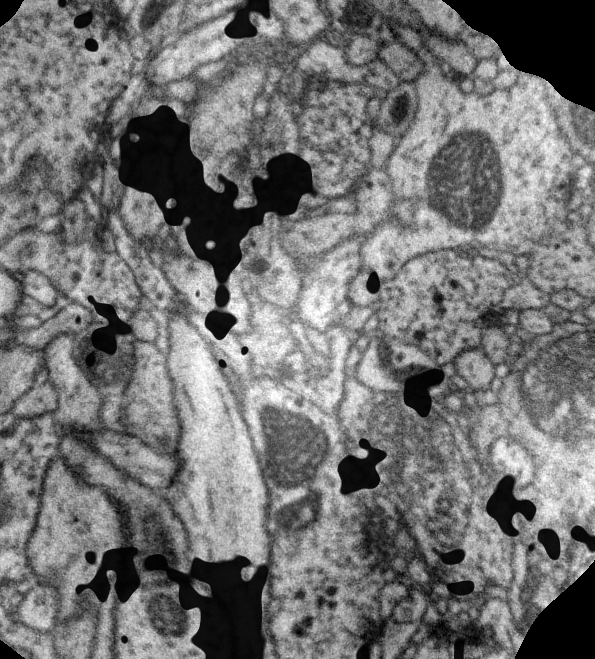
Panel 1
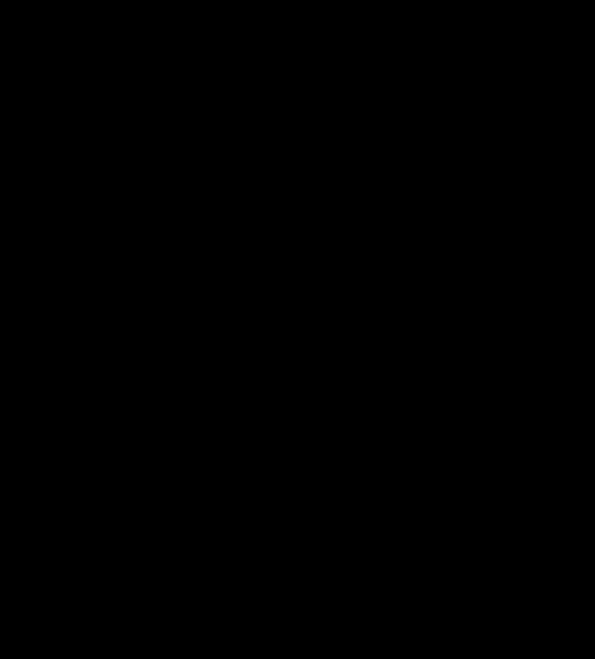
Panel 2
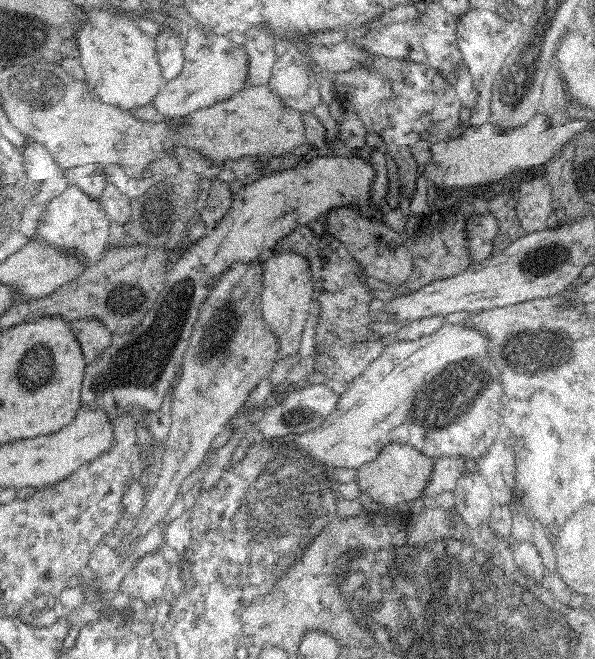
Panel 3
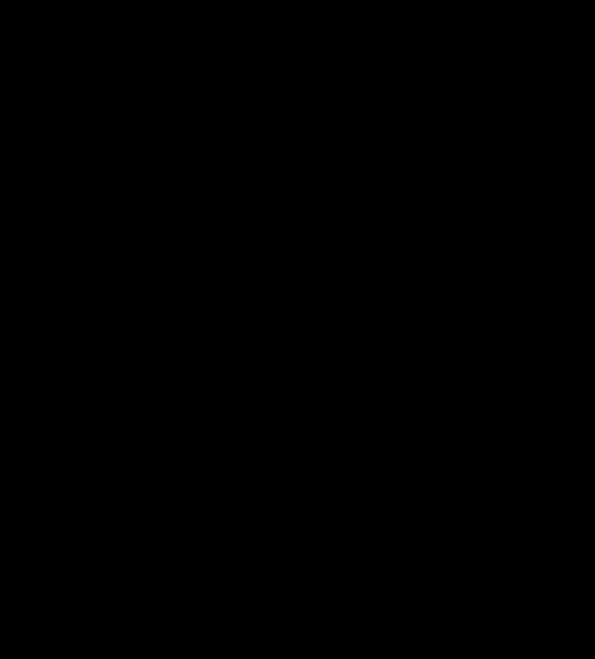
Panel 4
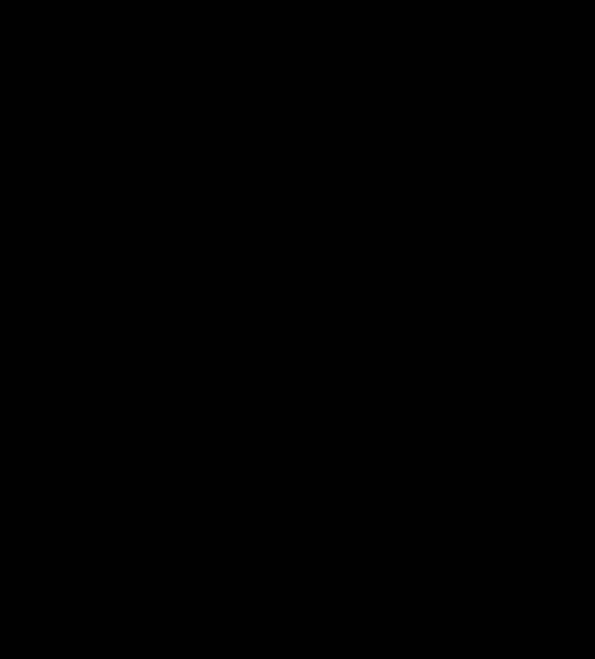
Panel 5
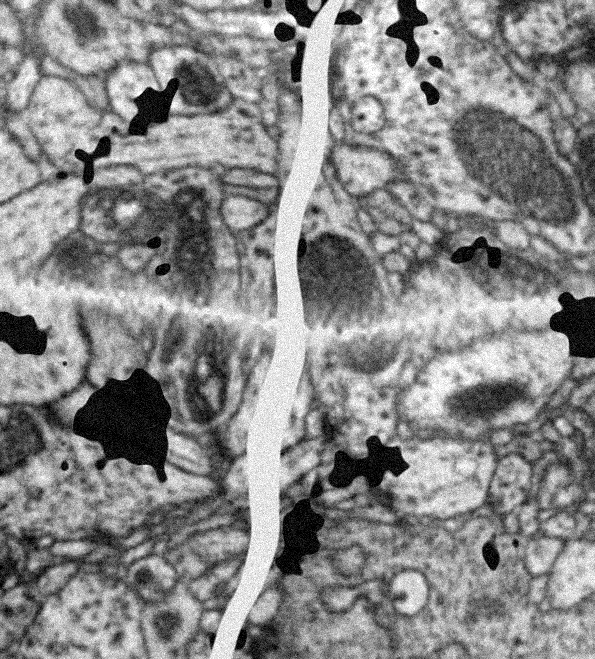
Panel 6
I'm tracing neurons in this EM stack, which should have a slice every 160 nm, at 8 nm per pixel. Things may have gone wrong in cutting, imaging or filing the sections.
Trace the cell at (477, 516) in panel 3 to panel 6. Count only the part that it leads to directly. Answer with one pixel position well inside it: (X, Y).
(508, 493)

